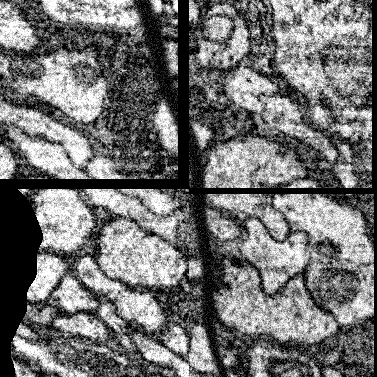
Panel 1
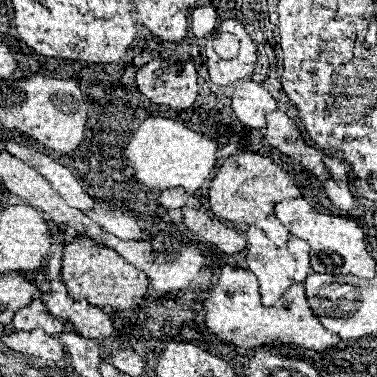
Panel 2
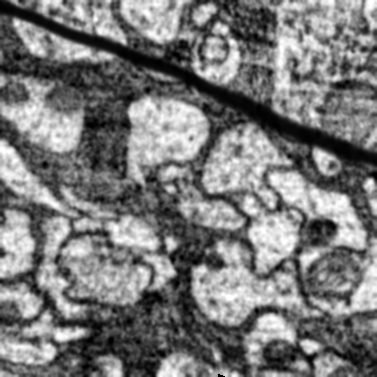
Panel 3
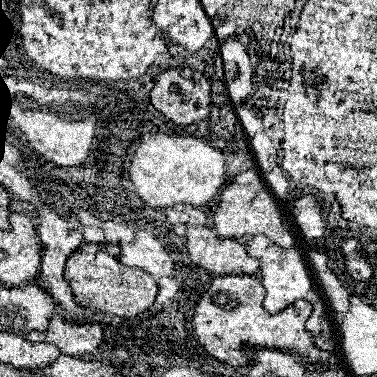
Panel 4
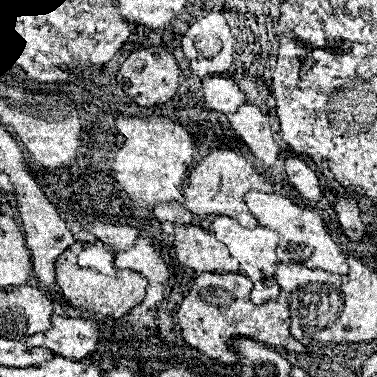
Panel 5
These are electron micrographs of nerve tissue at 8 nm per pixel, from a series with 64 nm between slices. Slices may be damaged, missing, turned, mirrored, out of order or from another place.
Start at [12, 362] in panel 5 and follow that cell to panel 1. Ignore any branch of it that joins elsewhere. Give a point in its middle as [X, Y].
[84, 323]

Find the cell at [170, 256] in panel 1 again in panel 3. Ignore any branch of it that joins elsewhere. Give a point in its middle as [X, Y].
[113, 276]

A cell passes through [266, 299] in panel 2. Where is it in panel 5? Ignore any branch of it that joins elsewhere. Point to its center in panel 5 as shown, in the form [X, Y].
[254, 252]

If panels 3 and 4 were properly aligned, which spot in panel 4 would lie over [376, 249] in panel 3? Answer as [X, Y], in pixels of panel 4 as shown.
[363, 310]

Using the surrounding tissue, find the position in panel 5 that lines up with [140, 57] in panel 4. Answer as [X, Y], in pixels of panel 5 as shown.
[106, 42]

